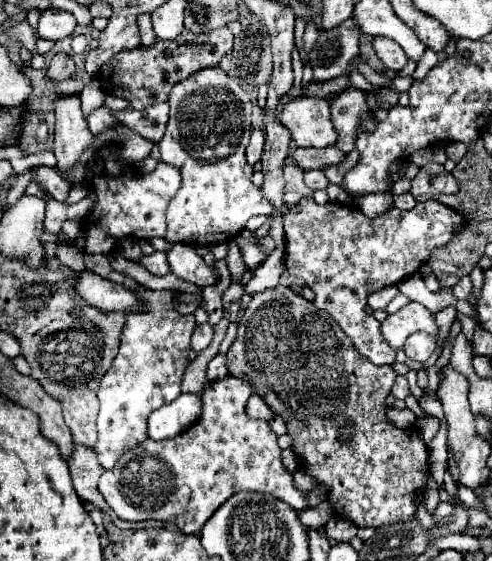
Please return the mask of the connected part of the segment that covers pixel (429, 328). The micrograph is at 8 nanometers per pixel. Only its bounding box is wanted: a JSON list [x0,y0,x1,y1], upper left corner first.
[380,303,438,351]

